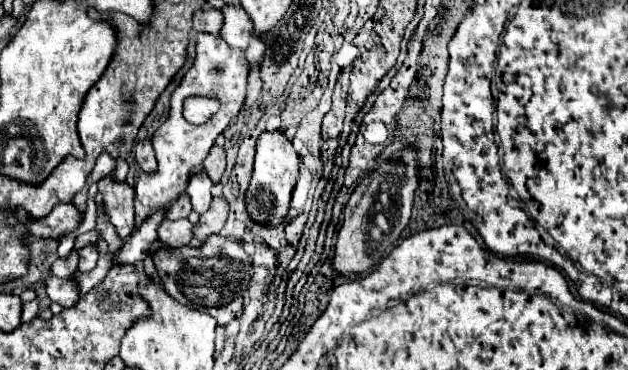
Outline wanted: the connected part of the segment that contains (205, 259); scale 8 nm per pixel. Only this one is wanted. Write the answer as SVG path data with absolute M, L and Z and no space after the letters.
M208 237L200 249L162 247L152 253L156 271L166 285L166 291L182 305L212 315L218 325L228 325L244 307L244 293L250 285L250 255L242 249L242 241L226 237Z

